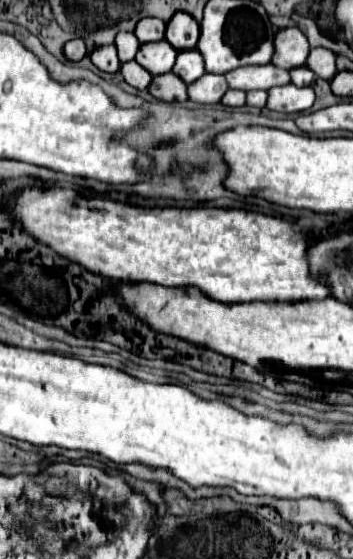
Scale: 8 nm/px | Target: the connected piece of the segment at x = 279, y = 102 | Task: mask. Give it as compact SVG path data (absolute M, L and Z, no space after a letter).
M285 84L285 86L277 86L269 90L267 108L285 112L285 114L295 114L295 112L309 110L313 102L315 102L315 92L311 86L299 88L293 84Z

